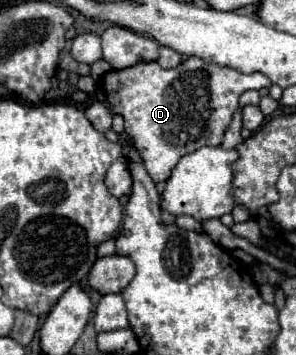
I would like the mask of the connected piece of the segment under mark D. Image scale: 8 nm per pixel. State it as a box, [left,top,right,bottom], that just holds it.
[99,57,269,181]

